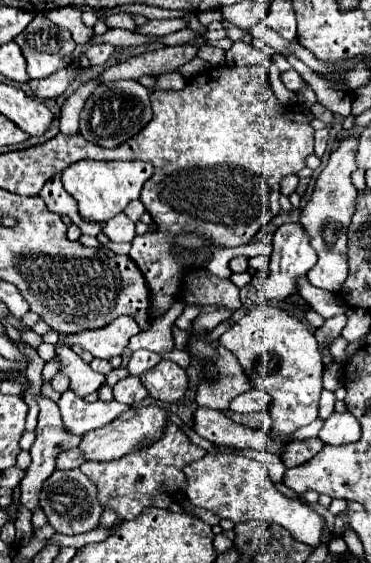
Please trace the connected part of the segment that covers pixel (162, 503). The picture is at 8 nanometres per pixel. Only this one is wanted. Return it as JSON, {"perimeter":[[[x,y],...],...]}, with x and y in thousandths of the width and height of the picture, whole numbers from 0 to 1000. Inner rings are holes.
{"perimeter":[[[453,751],[453,762],[442,762],[442,776],[431,776],[420,790],[388,790],[388,798],[367,798],[291,822],[237,819],[216,829],[216,837],[259,861],[270,897],[280,904],[313,908],[329,925],[345,925],[372,918],[388,901],[453,904],[464,893],[496,890],[496,861],[507,858],[496,829],[550,808],[555,801],[523,790],[512,776],[491,766],[491,758],[480,758],[474,751]]]}

